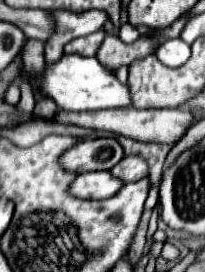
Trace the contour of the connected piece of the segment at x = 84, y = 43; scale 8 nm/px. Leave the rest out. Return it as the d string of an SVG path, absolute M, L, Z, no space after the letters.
M96 31L92 35L86 35L86 37L78 37L70 43L66 43L64 47L64 53L70 55L70 53L78 53L78 55L87 55L91 57L96 57L96 51L98 47L102 44L102 39L104 39L104 31Z

